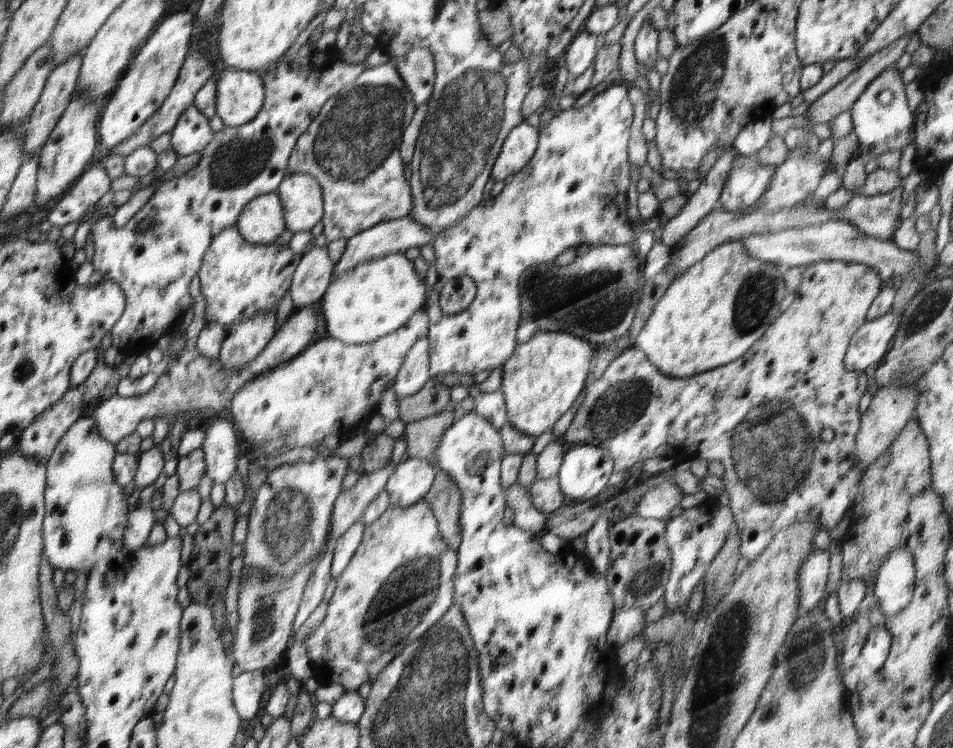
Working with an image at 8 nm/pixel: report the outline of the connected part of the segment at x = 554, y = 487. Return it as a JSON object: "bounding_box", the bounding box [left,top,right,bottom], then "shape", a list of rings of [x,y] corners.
{"bounding_box":[527,474,567,514],"shape":[[[558,474],[546,480],[536,480],[532,486],[527,487],[527,494],[533,507],[546,514],[558,510],[567,503],[559,487]]]}

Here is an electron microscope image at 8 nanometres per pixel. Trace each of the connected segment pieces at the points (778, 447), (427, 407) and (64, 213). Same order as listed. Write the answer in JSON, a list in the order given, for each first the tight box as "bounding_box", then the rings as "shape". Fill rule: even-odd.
[{"bounding_box":[559,260,885,564],"shape":[[[842,260],[810,262],[804,271],[800,286],[795,292],[795,299],[786,310],[783,310],[772,321],[762,338],[756,340],[740,358],[691,377],[673,377],[660,372],[659,368],[652,364],[639,348],[631,345],[610,362],[600,378],[593,379],[590,382],[586,389],[584,401],[580,404],[570,428],[560,440],[559,450],[565,451],[578,446],[578,444],[590,444],[590,446],[596,446],[596,448],[609,450],[613,461],[613,472],[616,473],[623,472],[637,462],[642,462],[647,458],[668,457],[669,454],[672,457],[677,452],[688,452],[688,456],[691,456],[692,459],[704,458],[708,462],[713,460],[720,461],[726,470],[721,480],[726,494],[730,497],[729,507],[735,516],[736,522],[734,526],[741,530],[738,551],[742,558],[742,564],[752,562],[760,552],[768,547],[777,532],[790,526],[791,523],[797,522],[797,520],[814,520],[814,518],[817,518],[822,530],[831,531],[838,526],[838,522],[850,511],[856,496],[857,482],[854,482],[852,478],[854,471],[852,461],[855,459],[854,445],[856,445],[856,436],[861,424],[861,414],[858,411],[859,403],[866,389],[866,379],[863,373],[857,371],[848,372],[844,364],[844,357],[852,335],[867,321],[868,309],[884,285],[885,282],[881,279],[879,273],[870,265],[864,263]],[[768,404],[788,404],[788,406],[780,408],[780,412],[772,412],[774,408],[768,408]],[[826,429],[832,430],[835,435],[830,442],[823,442],[821,438],[822,431]]]},{"bounding_box":[398,378,451,423],"shape":[[[436,378],[428,379],[416,394],[398,401],[398,419],[414,423],[446,410],[451,401],[450,390],[450,386],[442,385]]]},{"bounding_box":[45,162,112,229],"shape":[[[100,162],[92,165],[92,168],[80,176],[75,187],[64,196],[64,200],[56,204],[56,208],[45,219],[62,229],[66,224],[83,218],[88,209],[96,205],[110,190],[110,182],[112,179]]]}]

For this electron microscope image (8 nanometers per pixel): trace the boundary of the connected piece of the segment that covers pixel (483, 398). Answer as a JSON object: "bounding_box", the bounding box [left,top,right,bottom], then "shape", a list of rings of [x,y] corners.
{"bounding_box":[467,384,507,432],"shape":[[[476,384],[470,385],[467,389],[469,394],[474,397],[475,414],[488,419],[494,429],[499,432],[507,422],[506,406],[501,389],[494,392],[480,392]]]}

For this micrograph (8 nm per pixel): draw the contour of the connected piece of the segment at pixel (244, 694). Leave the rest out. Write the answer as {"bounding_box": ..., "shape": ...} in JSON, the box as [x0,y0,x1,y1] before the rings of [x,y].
{"bounding_box":[235,671,266,720],"shape":[[[243,671],[235,678],[235,709],[246,720],[254,718],[258,712],[260,698],[266,688],[264,675],[262,671]]]}

